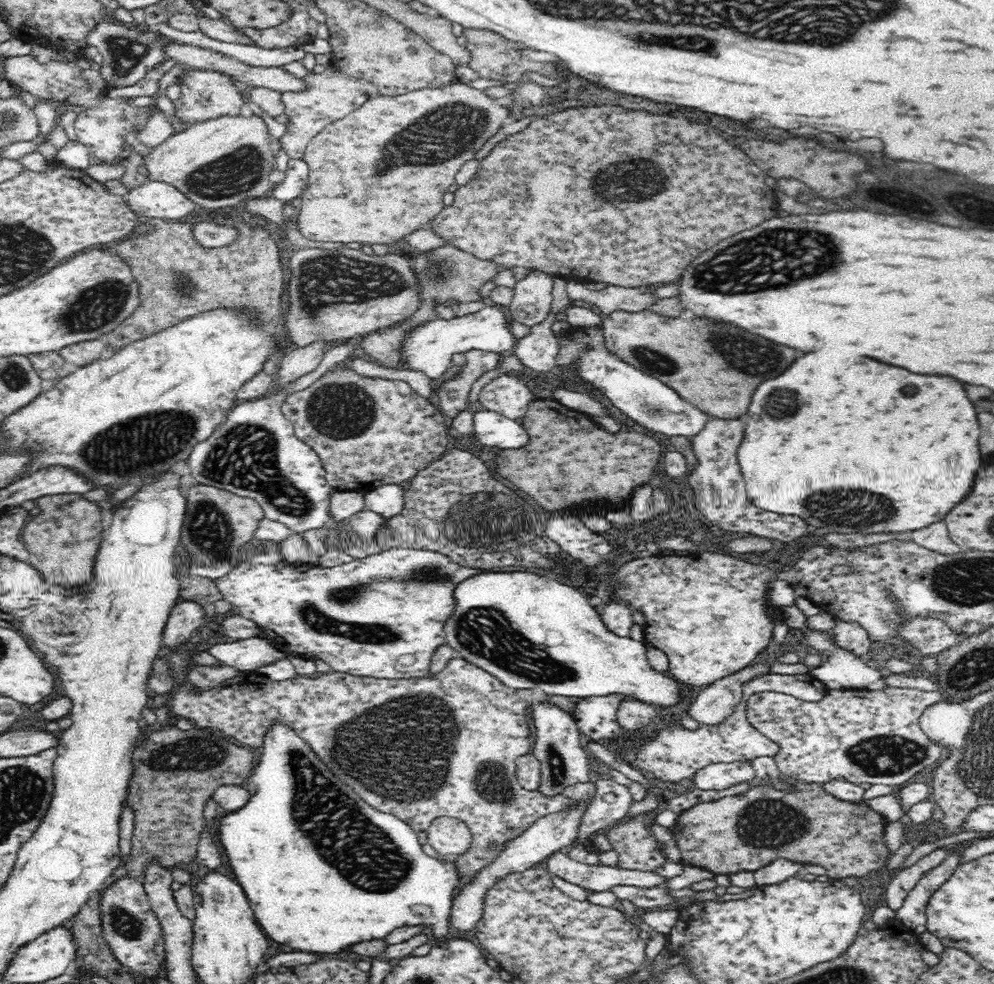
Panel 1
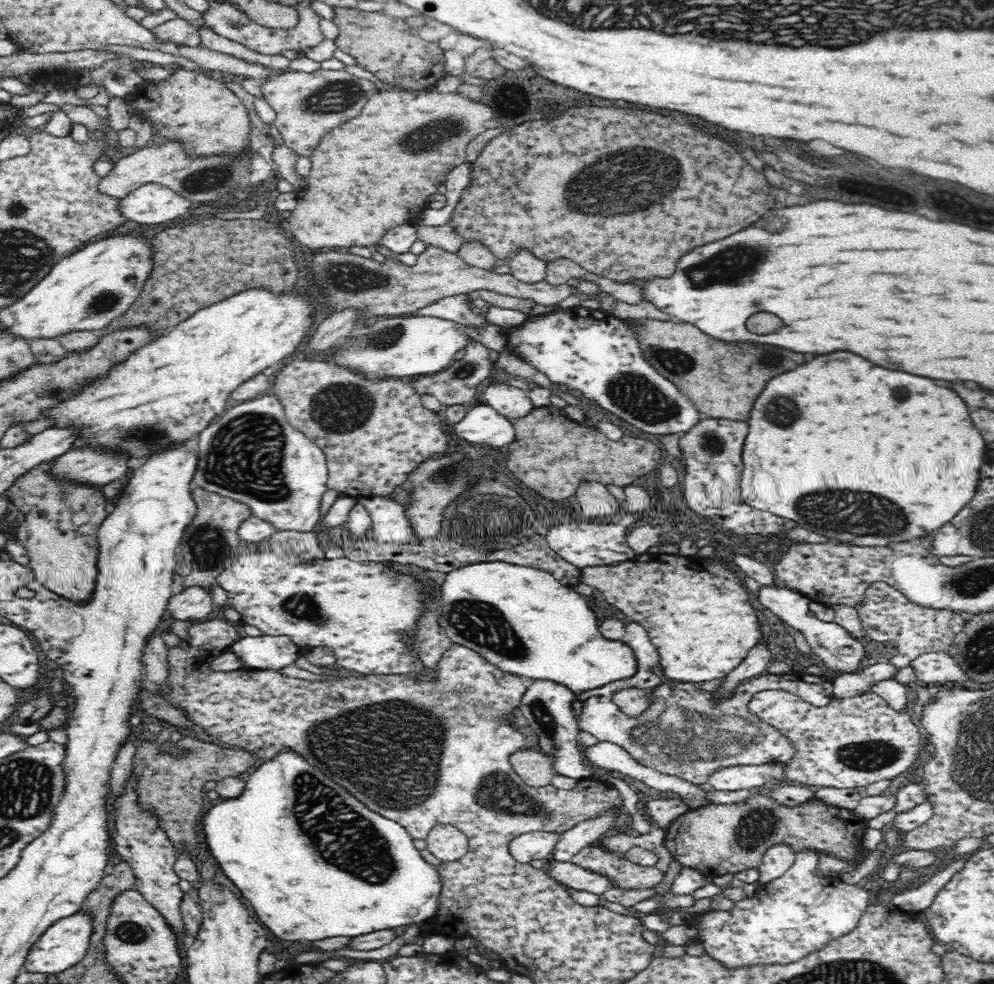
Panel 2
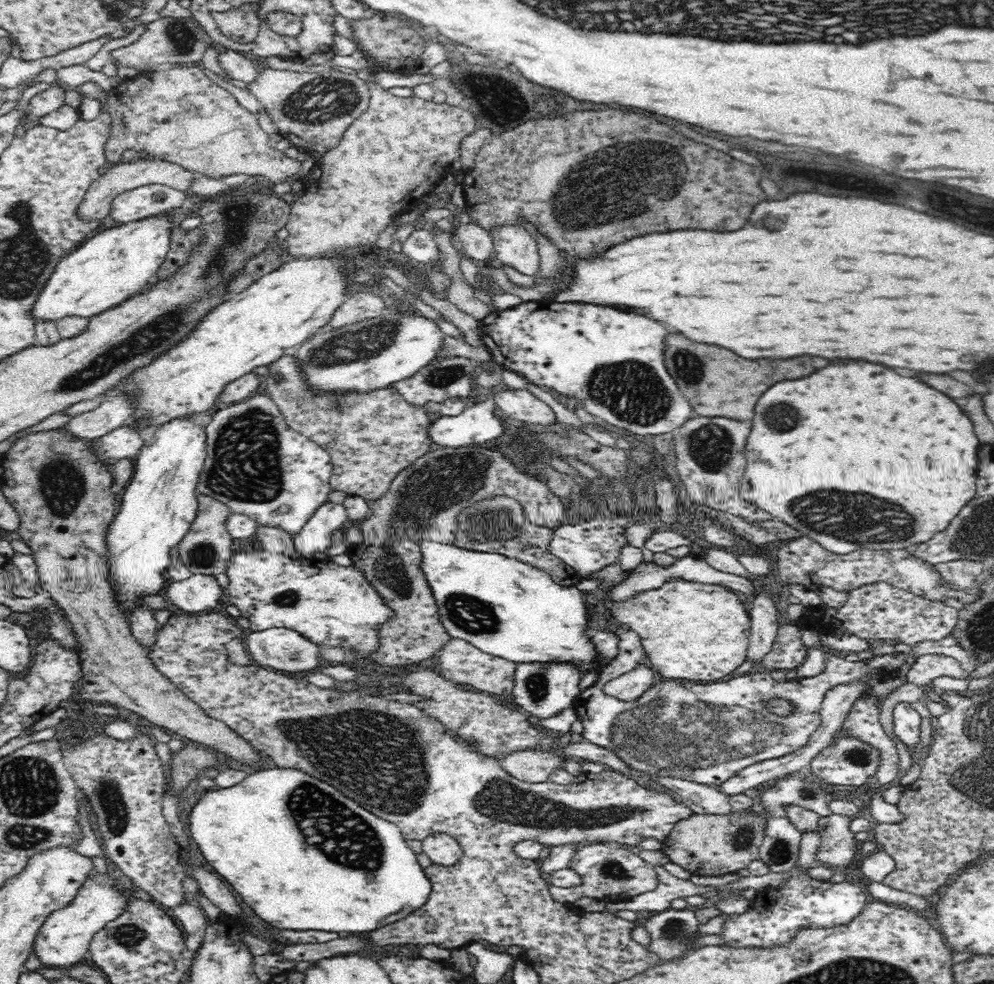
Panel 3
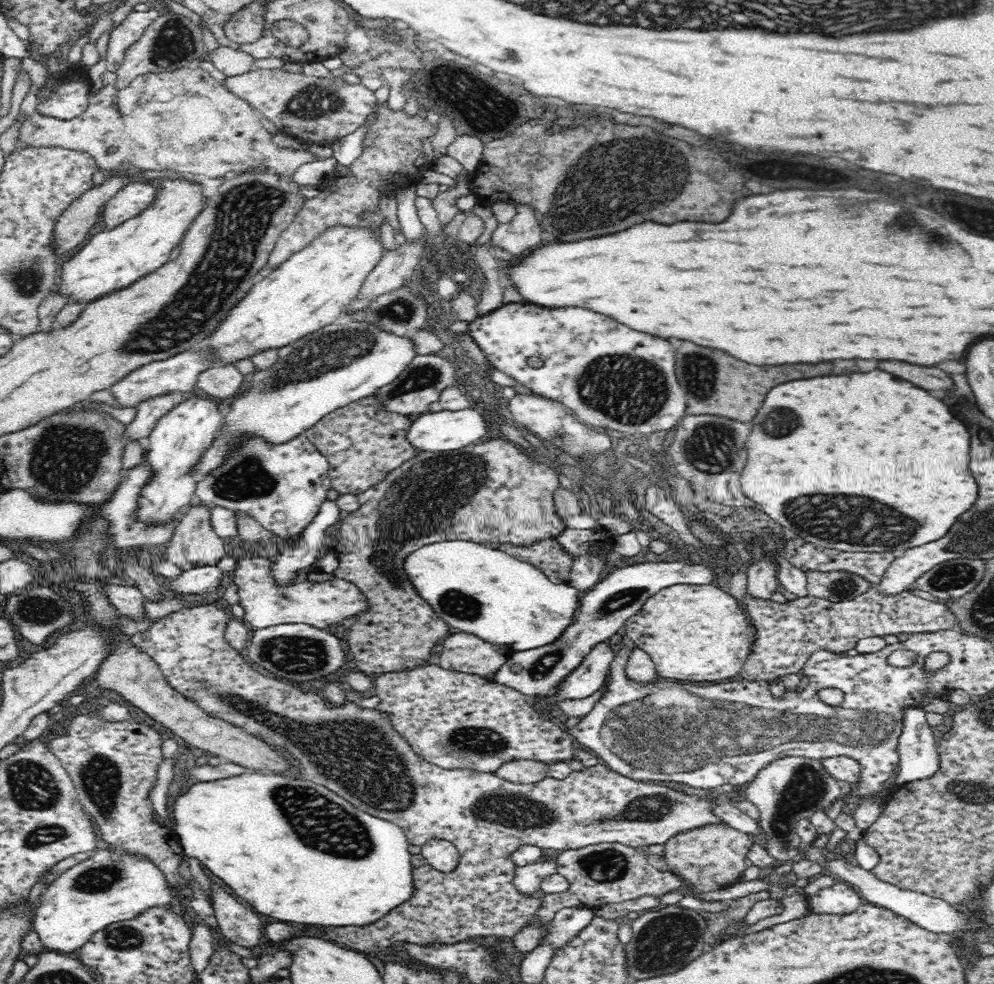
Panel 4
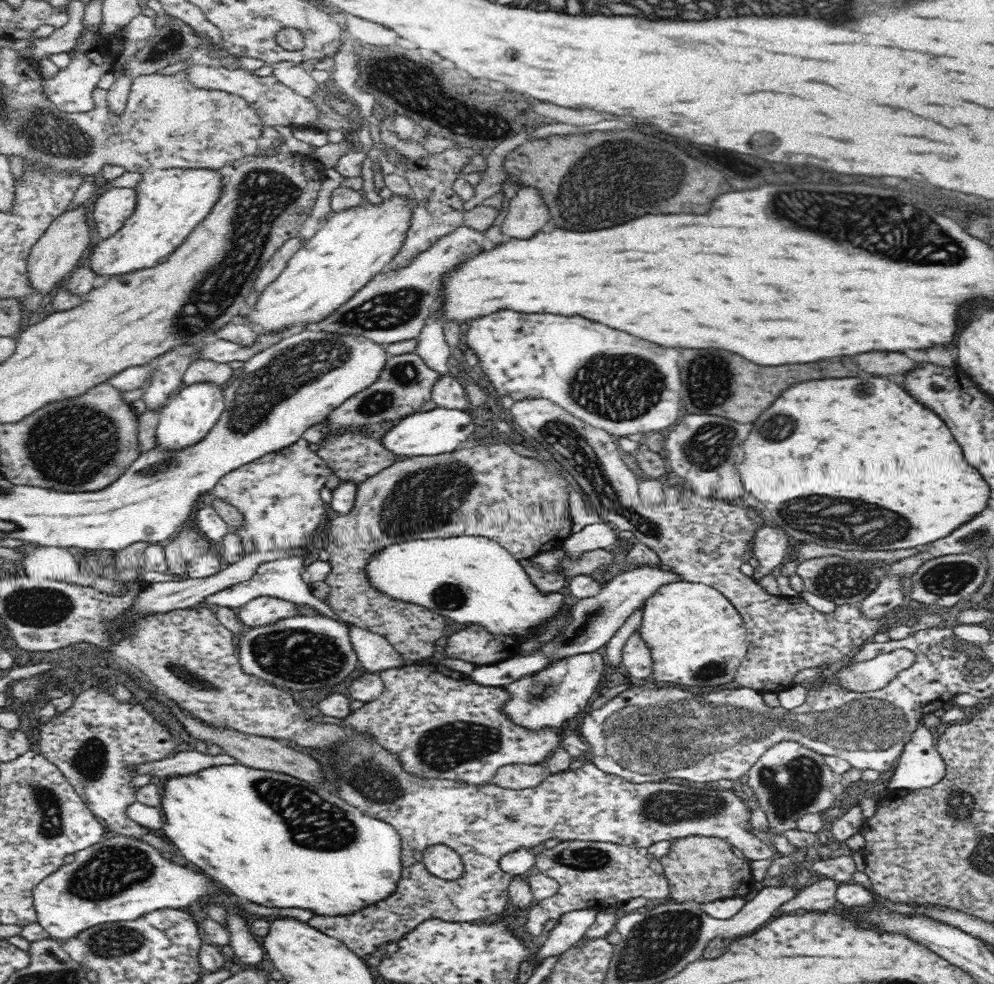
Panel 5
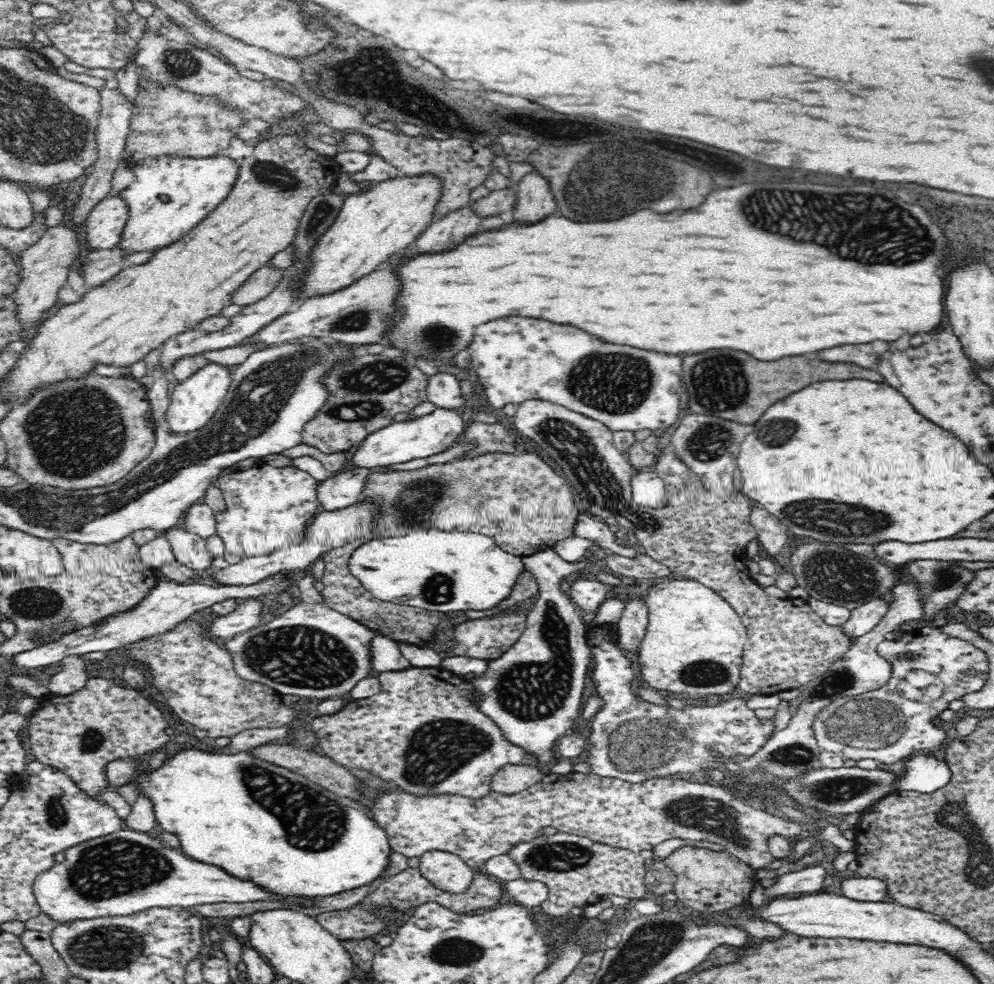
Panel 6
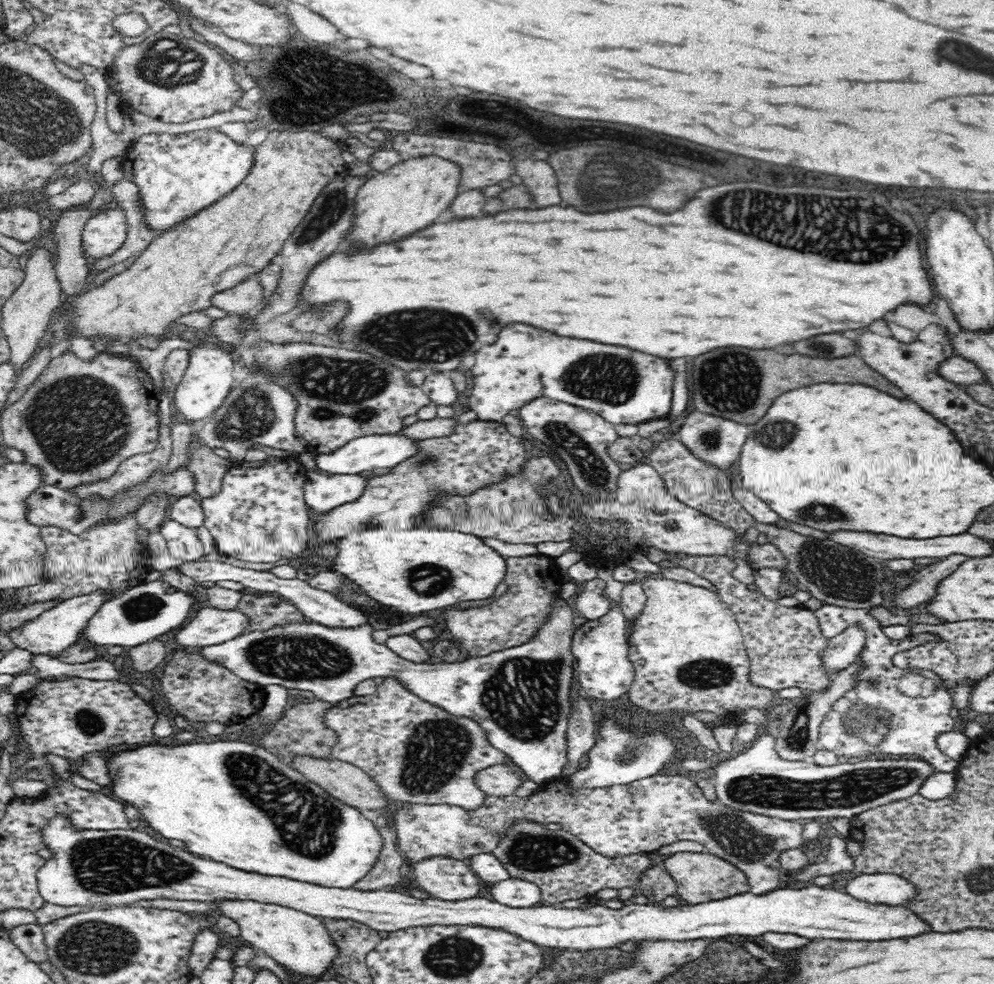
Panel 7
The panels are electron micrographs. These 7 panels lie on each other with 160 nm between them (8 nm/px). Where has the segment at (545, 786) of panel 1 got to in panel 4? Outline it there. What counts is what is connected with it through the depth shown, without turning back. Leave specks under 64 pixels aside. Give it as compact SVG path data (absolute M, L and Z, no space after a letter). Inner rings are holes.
M649 562L627 565L613 570L606 578L589 589L579 601L575 621L563 636L552 645L539 649L511 653L508 662L500 668L492 681L509 686L530 698L553 698L560 694L560 686L582 664L584 658L597 642L610 639L616 632L623 631L627 618L634 616L653 594L674 585L715 585L720 574L704 564L688 562Z

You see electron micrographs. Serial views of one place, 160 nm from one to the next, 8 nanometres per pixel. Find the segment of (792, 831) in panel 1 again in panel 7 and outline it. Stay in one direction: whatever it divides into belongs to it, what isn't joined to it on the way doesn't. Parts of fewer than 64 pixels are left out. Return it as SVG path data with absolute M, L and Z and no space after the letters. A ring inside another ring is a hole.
M710 852L675 853L665 859L663 867L677 883L676 896L690 905L724 900L736 894L746 894L751 890L747 875L739 870L739 867Z

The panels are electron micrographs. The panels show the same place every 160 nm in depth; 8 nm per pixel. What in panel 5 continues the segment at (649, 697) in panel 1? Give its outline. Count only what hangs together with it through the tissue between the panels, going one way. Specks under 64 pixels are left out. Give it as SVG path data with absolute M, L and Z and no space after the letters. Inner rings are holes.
M456 535L393 545L371 559L368 575L372 585L392 597L422 605L458 624L481 626L494 636L510 636L520 643L540 638L566 606L564 594L542 592L509 550L479 536Z

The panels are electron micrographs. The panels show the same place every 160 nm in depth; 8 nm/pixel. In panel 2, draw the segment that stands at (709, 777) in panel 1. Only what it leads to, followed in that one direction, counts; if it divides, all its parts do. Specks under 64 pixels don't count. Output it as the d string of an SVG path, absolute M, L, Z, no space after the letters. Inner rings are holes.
M784 763L724 766L712 772L707 783L714 790L733 791L750 789L755 786L767 787L774 781L784 781Z

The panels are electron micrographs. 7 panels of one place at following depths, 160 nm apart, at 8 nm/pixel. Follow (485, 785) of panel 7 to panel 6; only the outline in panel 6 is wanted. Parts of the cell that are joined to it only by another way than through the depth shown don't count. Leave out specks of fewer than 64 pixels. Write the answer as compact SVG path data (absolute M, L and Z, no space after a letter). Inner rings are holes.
M507 765L494 774L491 790L502 794L516 794L543 781L545 776L545 770L537 766Z

